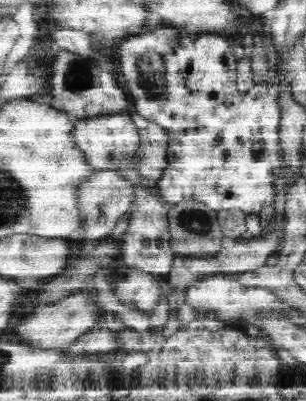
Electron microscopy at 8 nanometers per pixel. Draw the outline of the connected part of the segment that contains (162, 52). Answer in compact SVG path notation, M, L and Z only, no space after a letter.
M173 26L128 36L116 56L119 76L125 76L123 82L127 82L127 88L131 88L131 94L137 98L137 112L159 120L159 124L167 124L171 136L175 136L175 144L169 148L169 166L157 181L163 198L170 205L196 200L216 211L239 208L247 214L259 215L277 202L275 182L283 164L282 148L277 138L279 106L275 104L274 88L271 88L271 96L255 96L255 104L251 102L249 106L249 94L237 90L237 56L233 54L233 42L225 36L225 33L218 32L188 33L184 27Z

